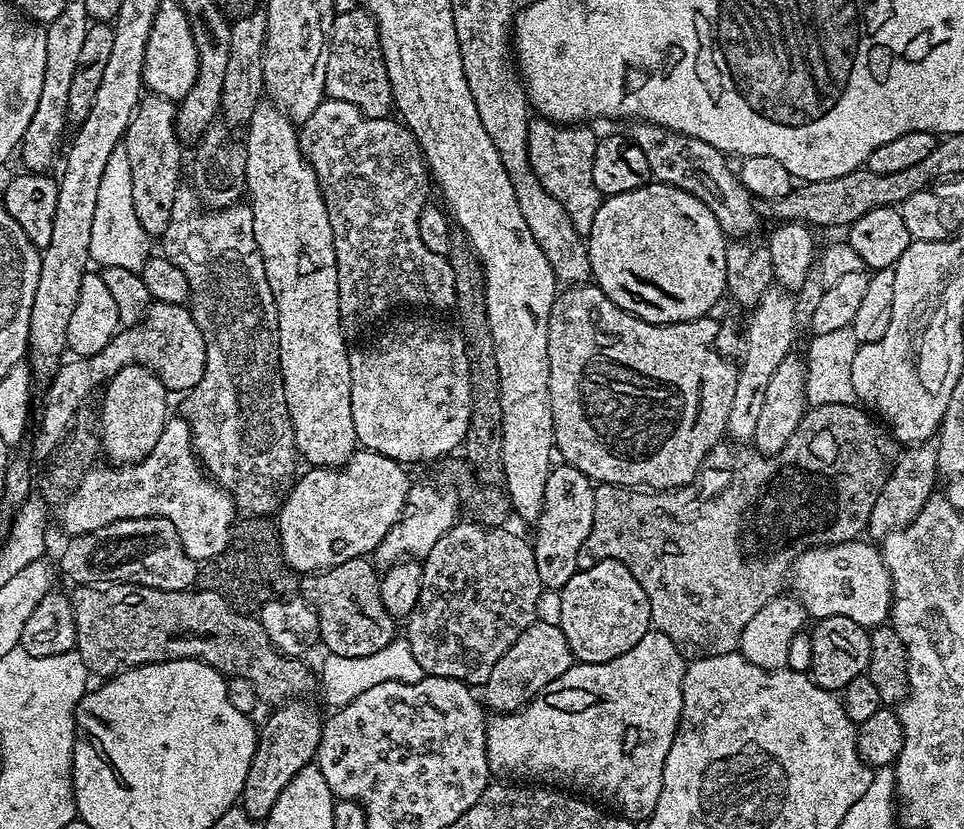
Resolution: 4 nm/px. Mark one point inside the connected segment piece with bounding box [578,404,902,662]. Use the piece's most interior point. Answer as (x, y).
(710, 554)

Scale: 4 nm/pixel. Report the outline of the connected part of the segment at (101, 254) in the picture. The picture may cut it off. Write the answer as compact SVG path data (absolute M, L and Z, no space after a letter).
M121 146L110 154L110 162L106 162L102 182L98 185L98 206L94 209L94 227L90 229L90 257L95 263L97 260L100 268L118 266L121 270L139 272L150 255L148 244L150 237L142 230L138 214L134 214L130 158L126 158L126 150Z

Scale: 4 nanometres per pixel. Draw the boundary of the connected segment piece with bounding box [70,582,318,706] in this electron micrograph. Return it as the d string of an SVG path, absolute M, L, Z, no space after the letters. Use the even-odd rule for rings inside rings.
M102 582L101 584L82 584L75 589L76 593L71 593L72 609L74 610L74 622L76 623L76 646L75 651L79 652L82 662L88 667L89 673L93 677L107 678L115 676L116 673L124 671L126 668L137 668L143 664L157 664L163 660L201 660L203 664L209 664L212 668L217 668L219 672L224 673L225 677L237 676L238 678L246 678L247 681L254 686L257 692L257 698L260 702L272 704L268 706L279 706L287 704L288 701L297 698L307 697L307 692L317 687L318 680L310 669L304 665L305 661L300 658L291 656L283 656L277 648L272 645L270 638L266 634L264 627L260 625L259 619L255 615L245 614L236 611L227 600L224 600L220 594L211 590L203 590L204 592L196 592L197 590L189 590L186 592L167 592L166 590L158 590L150 586L142 586L141 584L121 584L119 582Z

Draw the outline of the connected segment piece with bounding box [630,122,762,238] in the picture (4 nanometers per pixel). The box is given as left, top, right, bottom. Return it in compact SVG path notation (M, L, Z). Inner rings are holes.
M636 122L631 125L630 138L646 154L653 177L661 184L672 184L702 201L720 221L720 229L728 238L748 238L762 224L751 205L752 193L740 185L740 177L727 164L725 153L698 138L683 136L657 124Z

